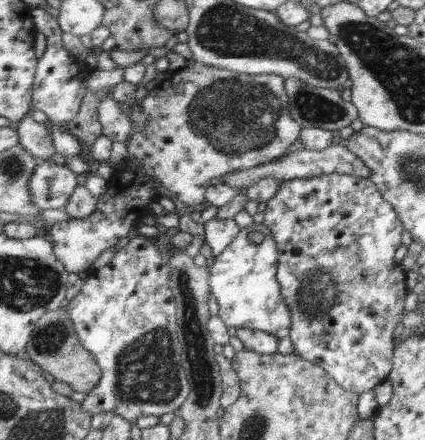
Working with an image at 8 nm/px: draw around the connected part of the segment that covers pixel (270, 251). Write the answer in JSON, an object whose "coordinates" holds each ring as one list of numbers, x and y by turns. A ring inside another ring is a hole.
{"coordinates":[[252,222,252,225,241,228,234,241,215,258,212,267,209,269,211,276,209,287,211,288,211,294,218,300,220,306,218,317,222,319,222,322,228,327,258,329,258,331,270,333,278,339,288,338,291,331,291,314,284,304,280,285,276,278,279,257,272,230,264,223],[250,231,262,232,265,235,264,240,261,243,250,241,248,239]]}

